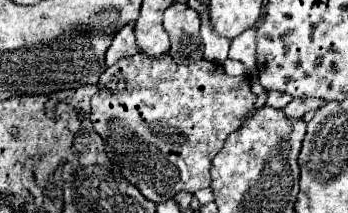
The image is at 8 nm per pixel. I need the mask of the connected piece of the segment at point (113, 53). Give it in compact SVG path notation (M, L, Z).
M127 24L115 34L115 38L107 50L105 62L107 62L107 66L113 66L115 62L119 62L127 56L133 56L135 52L137 52L137 44L135 44L135 36L133 36L133 24Z

